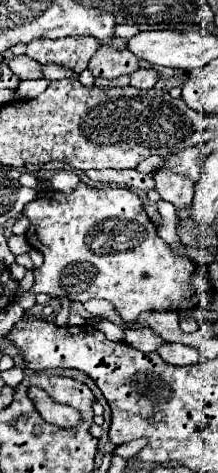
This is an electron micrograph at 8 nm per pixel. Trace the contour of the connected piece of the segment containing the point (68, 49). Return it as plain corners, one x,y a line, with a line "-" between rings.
63,37
63,39
33,39
27,45
27,55
39,63
55,63
81,73
87,69
91,55
101,47
95,37

